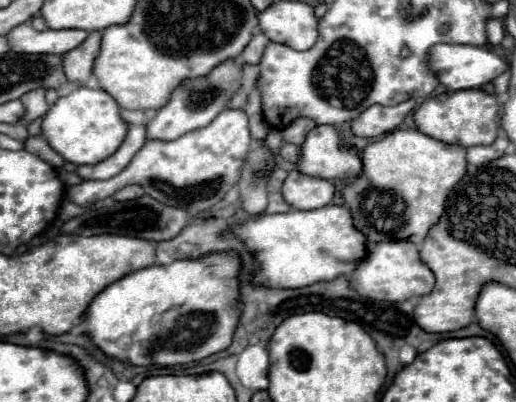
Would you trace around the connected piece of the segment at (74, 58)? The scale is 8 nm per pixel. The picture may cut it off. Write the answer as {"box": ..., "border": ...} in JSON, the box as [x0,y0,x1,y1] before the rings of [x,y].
{"box":[63,31,103,85],"border":[[[91,31],[89,37],[79,47],[63,55],[63,67],[65,67],[67,77],[71,77],[71,83],[83,85],[91,79],[93,63],[101,49],[101,39],[103,39],[101,31]]]}

